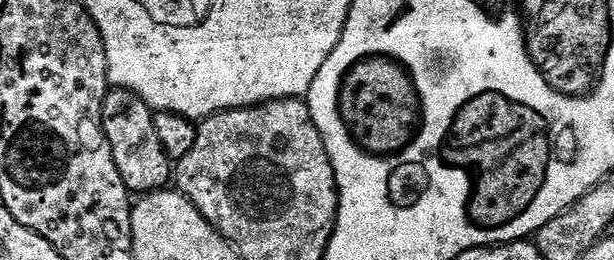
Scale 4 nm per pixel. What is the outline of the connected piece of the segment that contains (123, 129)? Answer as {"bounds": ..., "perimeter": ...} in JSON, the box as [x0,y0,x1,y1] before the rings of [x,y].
{"bounds":[103,89,173,196],"perimeter":[[[108,89],[103,101],[103,127],[113,148],[113,160],[128,191],[142,196],[162,190],[172,181],[173,163],[167,157],[165,148],[161,148],[161,140],[157,140],[155,114],[145,100],[128,90]]]}

